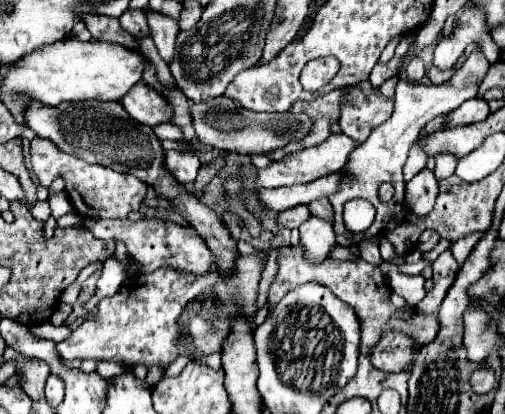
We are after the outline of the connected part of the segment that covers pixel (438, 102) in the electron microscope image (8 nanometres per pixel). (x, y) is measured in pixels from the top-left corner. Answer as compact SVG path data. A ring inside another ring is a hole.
M475 51L469 55L469 59L465 61L465 65L461 69L455 69L455 75L441 83L441 85L423 85L423 83L413 83L407 81L405 77L399 77L397 85L395 85L395 109L393 115L383 121L381 125L377 125L377 129L373 129L373 133L369 135L369 139L365 143L361 143L355 151L353 157L349 159L349 165L345 165L345 175L349 177L349 181L345 181L345 185L341 185L341 189L329 197L329 203L333 205L334 221L333 229L336 235L343 235L349 239L354 234L347 231L343 220L343 209L347 201L359 197L359 199L367 199L375 209L375 221L373 225L365 231L365 237L375 237L379 231L385 229L385 219L389 221L391 215L395 213L395 205L403 203L403 193L405 193L405 181L403 181L403 173L401 167L407 161L407 153L413 147L413 143L419 137L421 127L425 127L427 121L431 121L437 115L447 115L449 111L457 109L463 101L477 97L477 89L485 77L489 69L489 61L485 59L483 53ZM383 181L391 181L395 185L395 197L385 205L379 201L377 197L377 187Z

